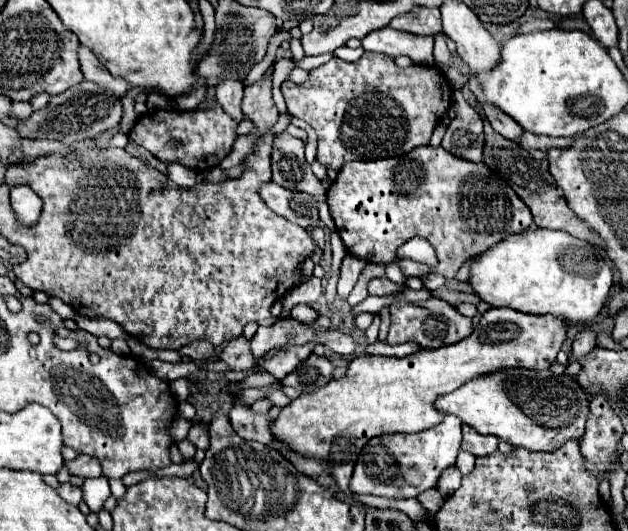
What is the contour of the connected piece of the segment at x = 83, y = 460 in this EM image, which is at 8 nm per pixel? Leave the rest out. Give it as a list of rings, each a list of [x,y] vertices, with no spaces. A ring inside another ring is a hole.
[[[77,455],[73,461],[65,461],[65,467],[69,469],[69,475],[77,475],[77,477],[99,477],[101,475],[99,461],[89,455]]]

